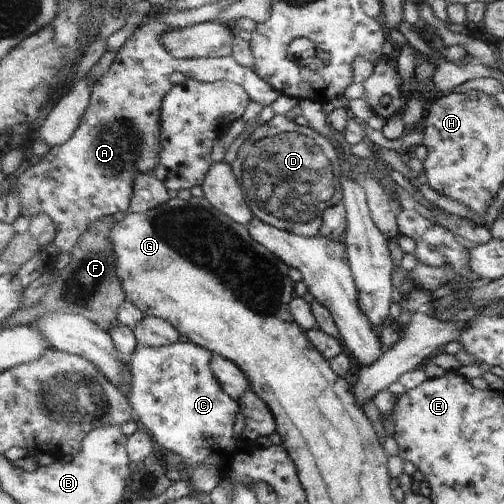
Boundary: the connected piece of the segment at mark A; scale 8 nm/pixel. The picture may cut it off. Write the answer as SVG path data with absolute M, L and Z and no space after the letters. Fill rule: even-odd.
M147 22L137 27L133 36L127 41L115 56L115 62L105 72L103 78L99 78L92 88L91 100L79 128L73 134L73 138L65 144L52 147L36 165L25 165L19 170L18 177L12 179L11 186L20 195L22 213L25 216L38 215L45 212L51 216L51 220L57 226L55 246L59 252L71 253L78 246L83 234L87 232L101 218L107 216L121 216L130 212L130 202L133 198L134 178L139 174L154 172L159 164L159 152L163 148L161 144L161 106L167 94L174 84L169 80L173 72L180 72L186 79L195 79L203 83L217 81L231 81L243 86L250 94L253 101L262 106L273 104L281 93L274 86L265 82L257 72L246 66L241 66L235 57L207 57L198 59L178 59L161 42L163 34L176 30L173 26L167 26L162 22Z

